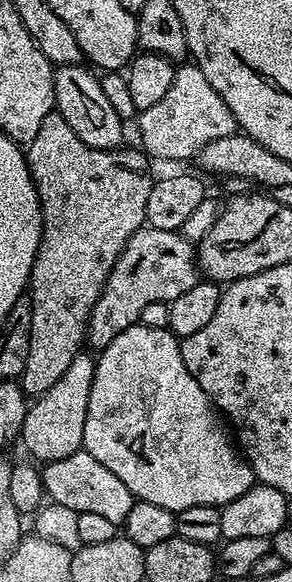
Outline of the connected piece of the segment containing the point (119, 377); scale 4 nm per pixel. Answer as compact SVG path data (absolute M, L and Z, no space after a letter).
M140 324L130 326L125 328L125 332L118 334L107 347L98 351L95 358L93 388L89 392L89 408L85 416L83 449L89 456L93 456L93 460L105 464L105 468L109 468L109 472L113 472L113 476L117 476L117 480L121 480L121 484L125 484L125 488L129 488L131 495L138 501L157 504L160 508L169 508L176 512L185 508L193 508L197 504L209 504L222 508L225 504L237 500L237 496L249 492L249 488L257 482L247 459L243 457L238 445L233 441L224 419L212 406L211 397L204 392L201 384L197 384L197 380L193 380L189 368L185 368L185 360L181 356L180 339L176 338L167 328L147 327Z

